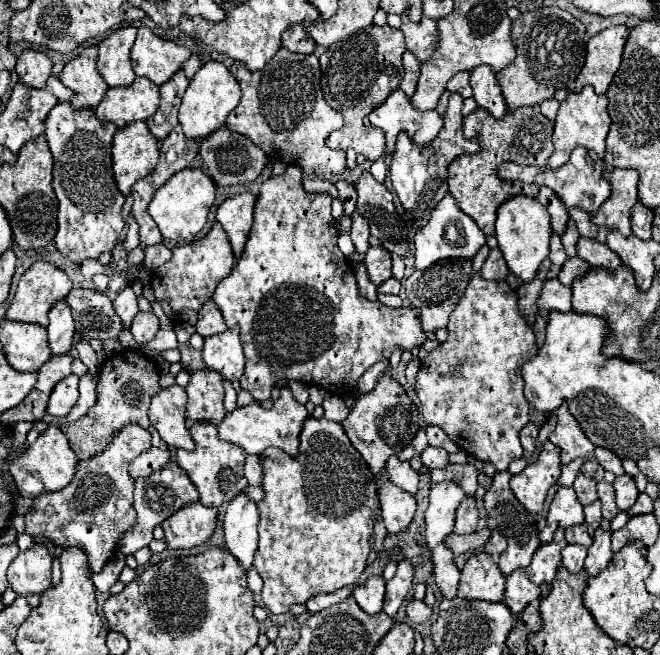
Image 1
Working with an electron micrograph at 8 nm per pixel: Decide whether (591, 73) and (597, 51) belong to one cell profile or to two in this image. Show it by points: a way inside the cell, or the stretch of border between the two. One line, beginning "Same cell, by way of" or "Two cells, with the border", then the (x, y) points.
Same cell, by way of (595, 62)

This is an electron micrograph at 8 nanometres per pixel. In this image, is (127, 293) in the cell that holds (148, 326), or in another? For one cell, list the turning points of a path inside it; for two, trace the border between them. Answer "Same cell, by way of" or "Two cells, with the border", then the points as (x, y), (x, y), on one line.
Two cells, with the border (128, 329), (131, 326), (134, 316), (136, 316), (136, 314), (139, 311)

